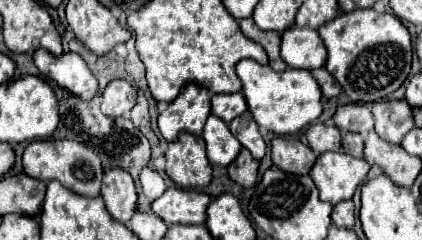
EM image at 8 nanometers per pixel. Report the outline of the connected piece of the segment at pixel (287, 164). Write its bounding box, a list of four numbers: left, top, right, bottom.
[270,137,316,175]

